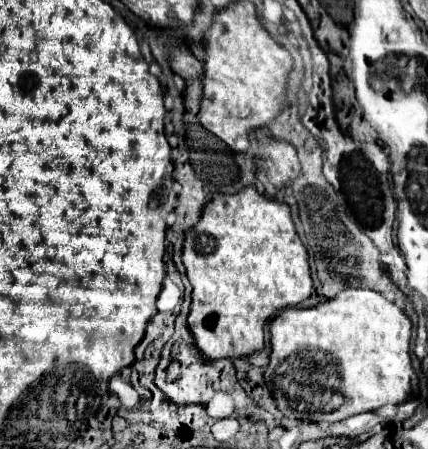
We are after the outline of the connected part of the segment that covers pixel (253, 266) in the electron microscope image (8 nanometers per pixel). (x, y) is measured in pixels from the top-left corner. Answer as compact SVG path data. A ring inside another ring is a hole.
M243 187L233 195L215 193L211 203L203 207L201 219L185 231L181 259L187 269L187 279L193 287L187 325L197 349L207 359L243 357L261 351L265 321L279 309L299 305L311 297L313 281L309 257L295 231L289 205L261 195L255 187Z

